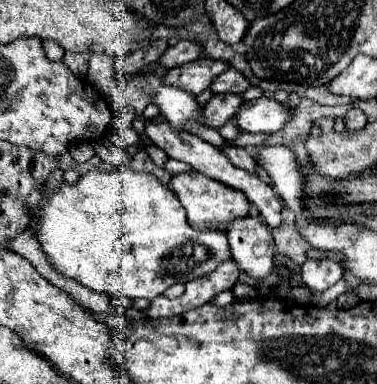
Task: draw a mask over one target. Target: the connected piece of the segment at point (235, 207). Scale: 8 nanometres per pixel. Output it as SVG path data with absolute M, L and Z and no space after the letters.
M187 172L187 174L173 176L171 188L177 194L177 198L181 200L181 204L185 206L189 224L195 228L209 228L209 230L225 232L233 218L245 218L245 214L249 214L249 208L251 208L245 194L241 194L217 180L211 180L199 172Z

